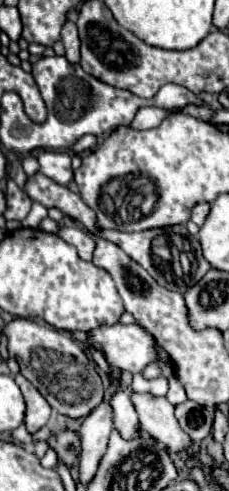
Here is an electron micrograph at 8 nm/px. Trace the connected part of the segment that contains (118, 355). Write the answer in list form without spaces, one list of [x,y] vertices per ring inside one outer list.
[[[103,323],[87,333],[87,345],[99,349],[111,369],[141,373],[149,363],[157,361],[153,337],[139,325]]]

